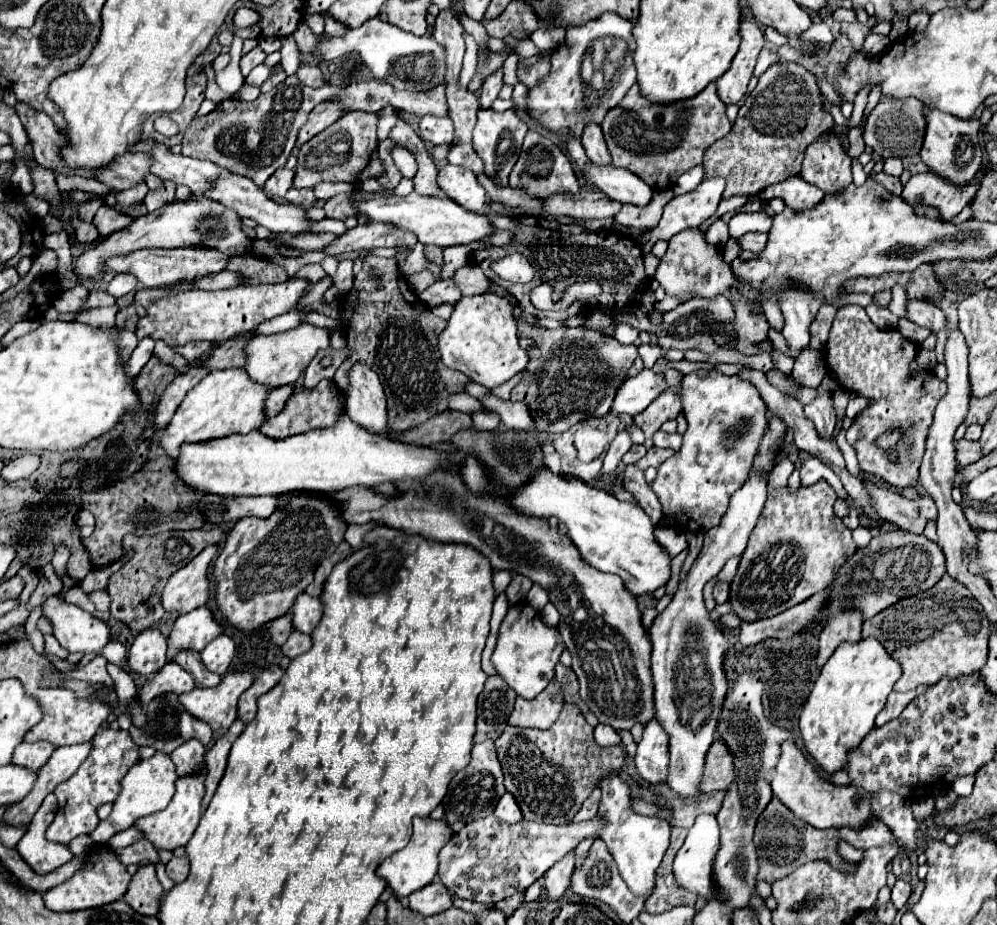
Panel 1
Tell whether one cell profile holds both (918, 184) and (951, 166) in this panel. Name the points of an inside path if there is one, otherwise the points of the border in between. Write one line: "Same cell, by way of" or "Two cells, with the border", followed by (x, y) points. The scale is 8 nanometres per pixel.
Two cells, with the border (929, 170), (952, 181), (954, 184), (966, 185), (973, 179), (983, 164)

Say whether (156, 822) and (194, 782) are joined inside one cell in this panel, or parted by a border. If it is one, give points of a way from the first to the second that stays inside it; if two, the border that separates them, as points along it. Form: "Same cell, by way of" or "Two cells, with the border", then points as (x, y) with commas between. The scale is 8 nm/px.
Same cell, by way of (165, 822), (187, 815)

